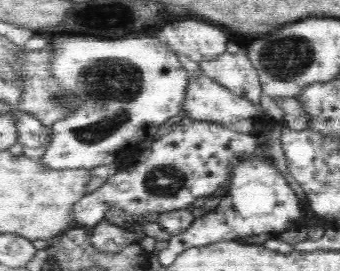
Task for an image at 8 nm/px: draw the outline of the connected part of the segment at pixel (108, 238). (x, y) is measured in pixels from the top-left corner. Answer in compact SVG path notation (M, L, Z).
M101 220L95 224L91 232L91 247L97 251L121 252L132 242L134 232L116 224Z

